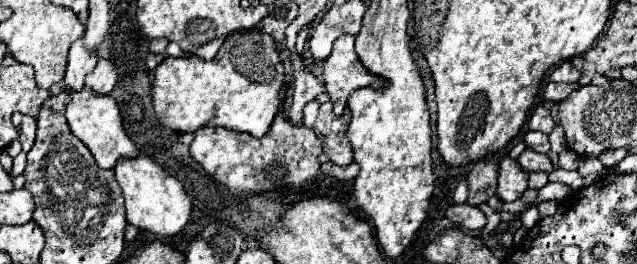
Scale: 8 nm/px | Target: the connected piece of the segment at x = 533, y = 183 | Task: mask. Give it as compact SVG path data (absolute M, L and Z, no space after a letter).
M545 172L529 173L528 188L539 190L539 188L543 188L543 186L545 186L547 182L549 182L549 178L547 178L547 173Z

